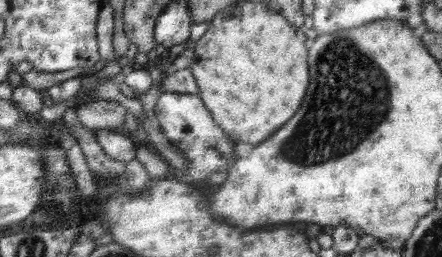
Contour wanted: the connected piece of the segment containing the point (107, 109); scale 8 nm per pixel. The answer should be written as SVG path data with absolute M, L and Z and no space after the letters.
M96 99L76 108L79 120L93 132L95 129L122 127L125 123L126 108L120 101Z

